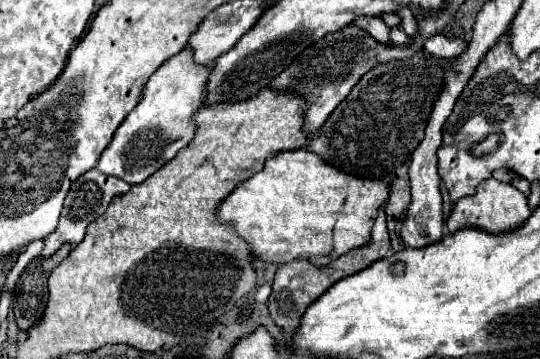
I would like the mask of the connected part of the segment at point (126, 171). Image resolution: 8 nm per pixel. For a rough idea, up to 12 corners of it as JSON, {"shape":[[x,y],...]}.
{"shape":[[212,65],[148,79],[96,169],[138,185],[194,137]]}

